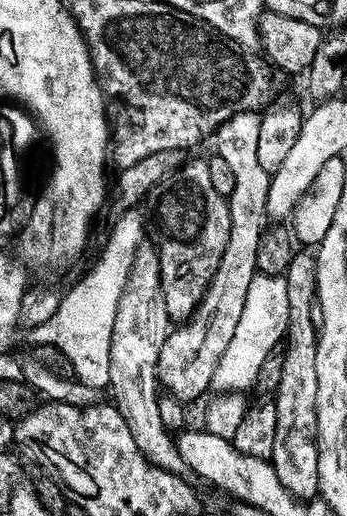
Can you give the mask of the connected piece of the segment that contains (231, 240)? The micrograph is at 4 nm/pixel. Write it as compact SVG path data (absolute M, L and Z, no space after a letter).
M243 110L241 114L233 114L226 122L220 124L212 135L213 149L224 158L235 184L228 197L230 204L230 231L224 252L220 256L220 264L216 272L210 277L206 285L206 292L193 314L185 322L175 325L164 341L160 350L157 369L157 381L167 395L174 397L178 402L190 404L201 396L205 390L211 389L210 381L216 372L216 364L220 364L220 356L224 356L224 348L228 348L228 340L232 340L232 332L236 332L236 323L240 320L240 312L244 312L244 299L248 296L248 284L252 284L256 273L256 248L260 244L264 225L267 223L266 200L270 187L271 171L260 165L256 156L256 139L260 136L260 117L253 110Z

